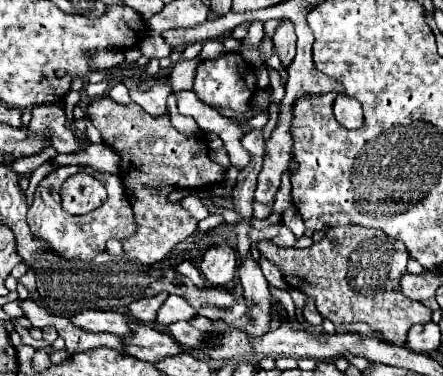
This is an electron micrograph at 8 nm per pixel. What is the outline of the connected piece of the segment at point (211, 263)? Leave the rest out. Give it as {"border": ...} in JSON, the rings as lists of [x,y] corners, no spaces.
{"border":[[[212,245],[202,257],[200,271],[210,285],[228,285],[236,275],[236,251],[230,245]]]}

